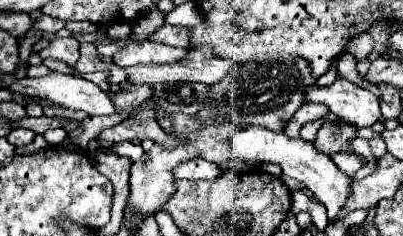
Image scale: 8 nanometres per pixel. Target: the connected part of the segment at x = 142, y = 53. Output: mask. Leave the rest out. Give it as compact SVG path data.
M144 41L144 43L130 43L122 51L114 55L116 65L120 67L134 67L134 65L150 65L150 63L160 63L160 65L172 65L186 61L188 49L180 47L168 47L168 45L158 45L154 41Z

